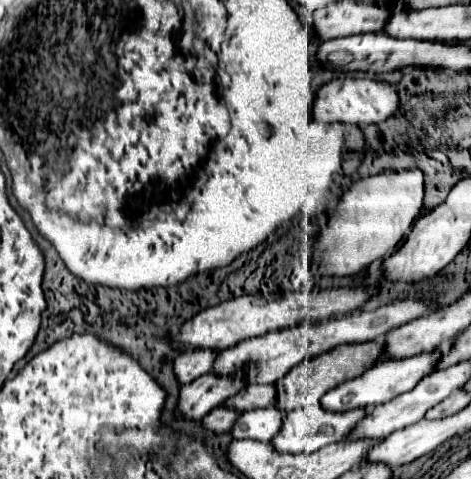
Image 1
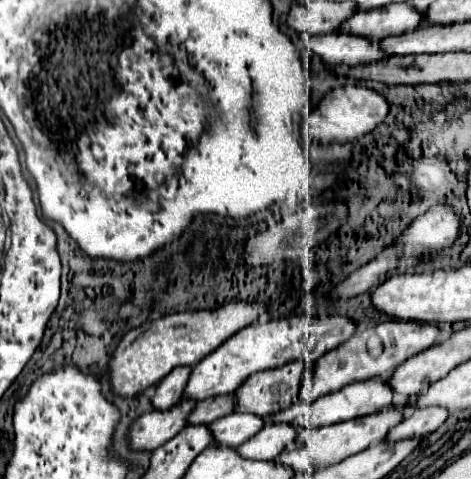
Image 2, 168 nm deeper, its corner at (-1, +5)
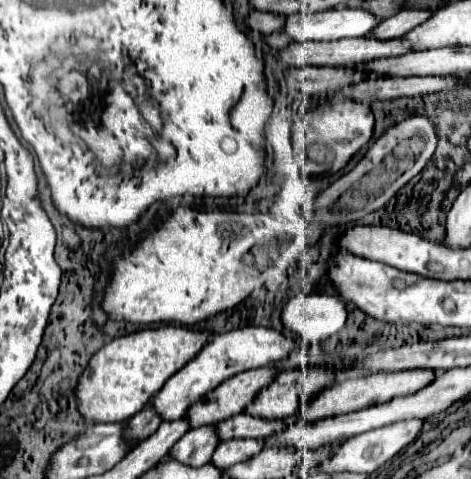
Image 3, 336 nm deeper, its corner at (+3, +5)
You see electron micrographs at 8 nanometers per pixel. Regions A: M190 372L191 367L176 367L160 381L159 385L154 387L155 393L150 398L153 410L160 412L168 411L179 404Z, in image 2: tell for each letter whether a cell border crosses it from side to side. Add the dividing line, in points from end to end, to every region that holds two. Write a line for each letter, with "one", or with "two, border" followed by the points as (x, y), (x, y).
A: one

